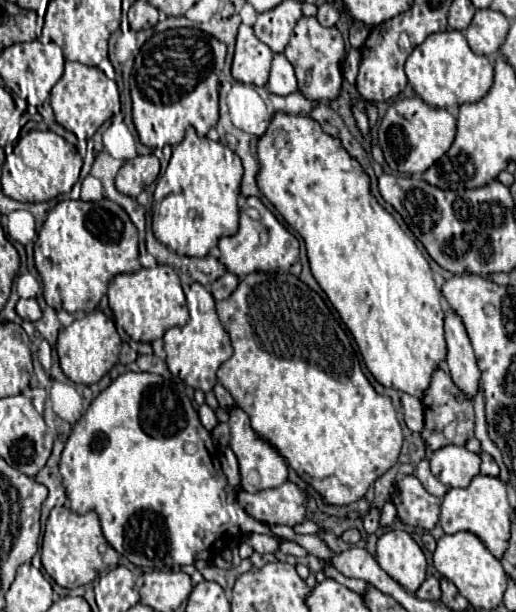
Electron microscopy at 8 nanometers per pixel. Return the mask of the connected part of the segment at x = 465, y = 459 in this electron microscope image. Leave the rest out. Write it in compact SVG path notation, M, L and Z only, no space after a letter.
M446 445L446 447L438 449L436 453L432 453L430 467L432 467L432 473L446 487L468 487L470 485L470 479L474 479L474 475L480 475L480 455L478 453L472 453L472 451L466 451L466 447Z

